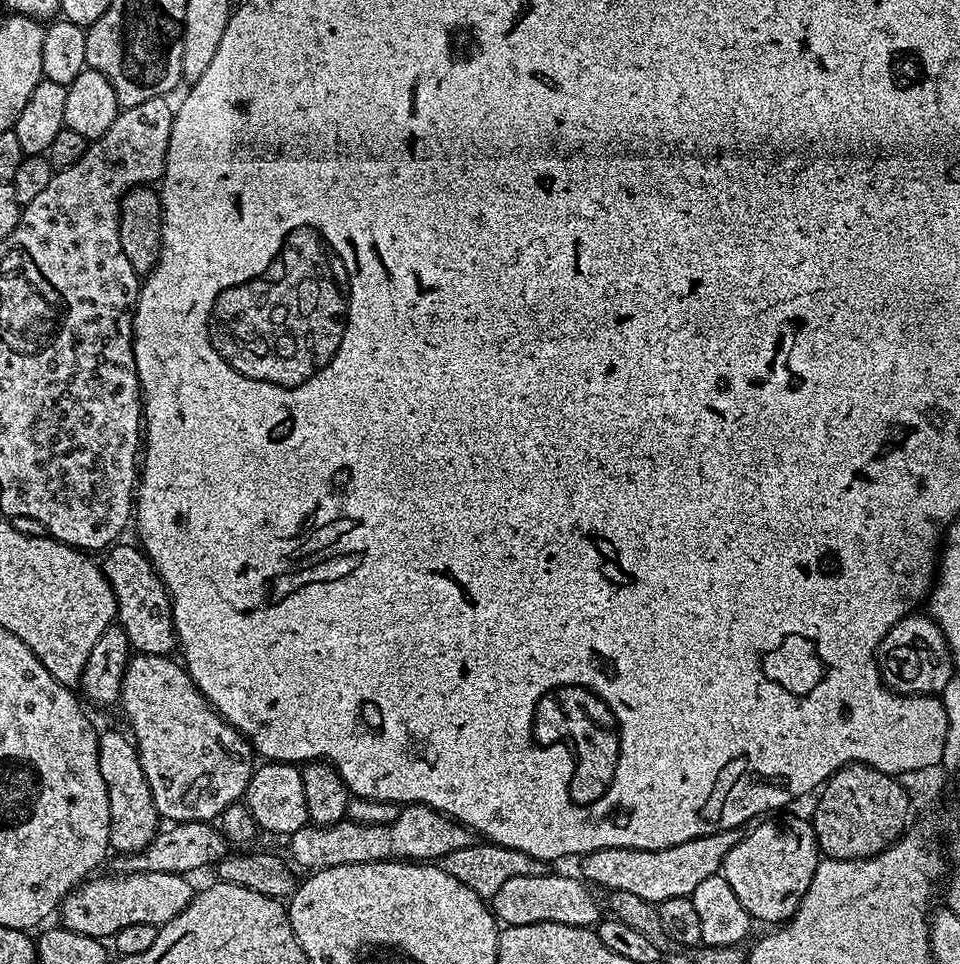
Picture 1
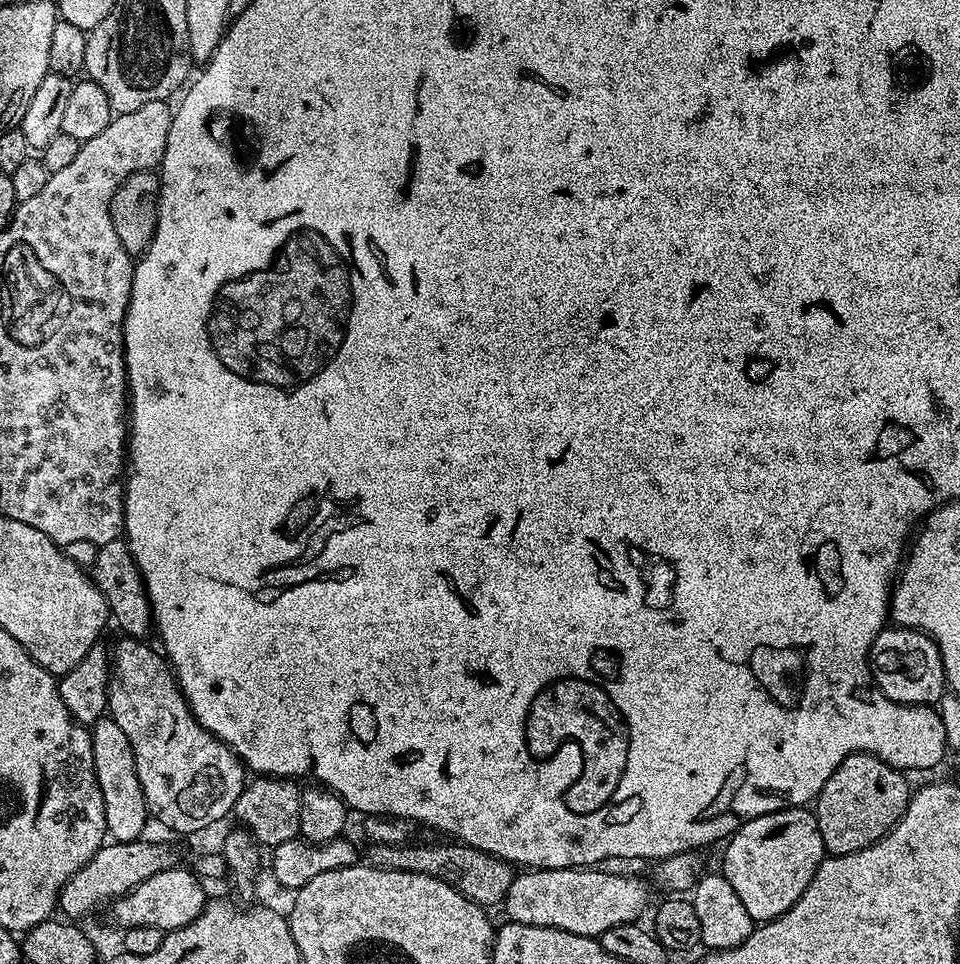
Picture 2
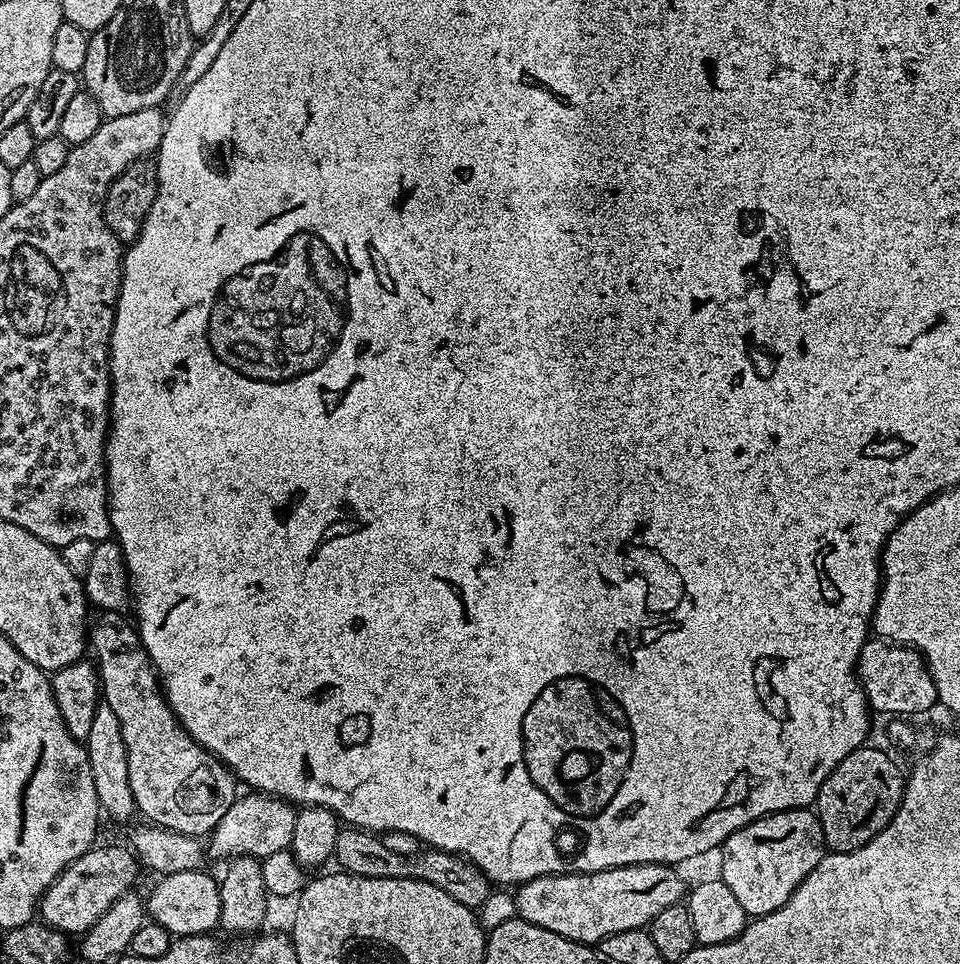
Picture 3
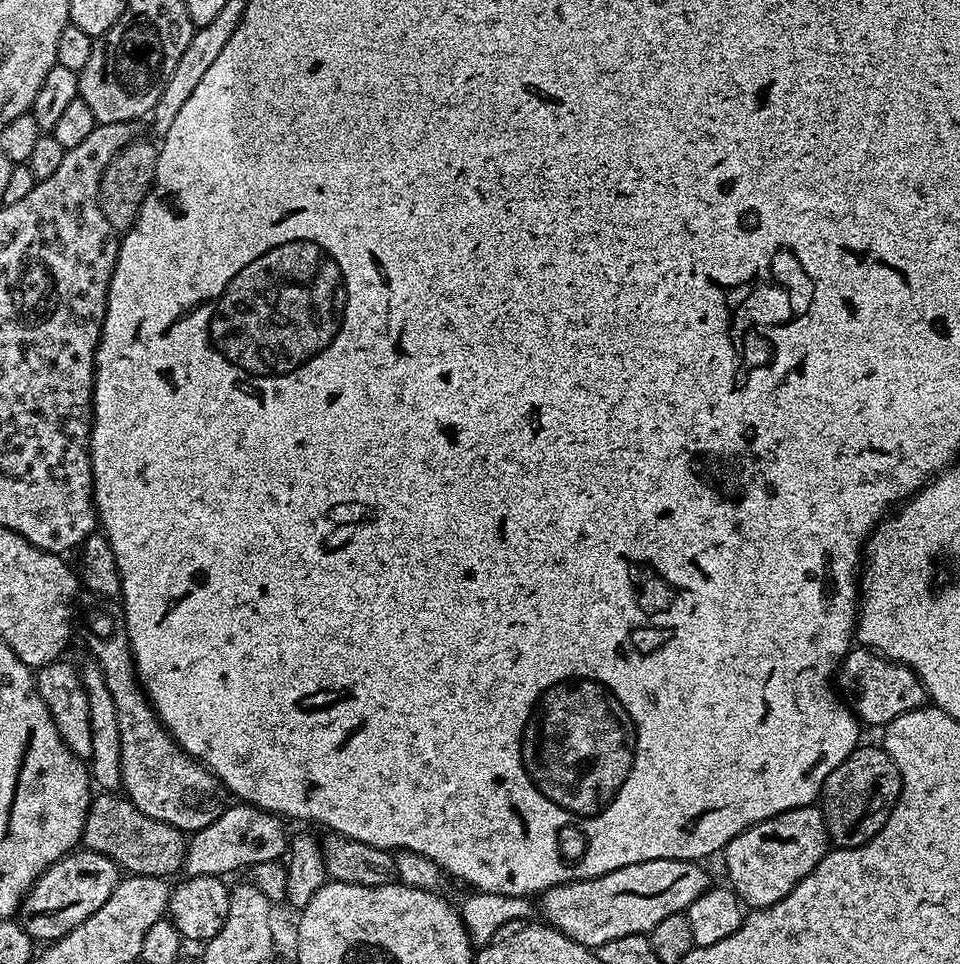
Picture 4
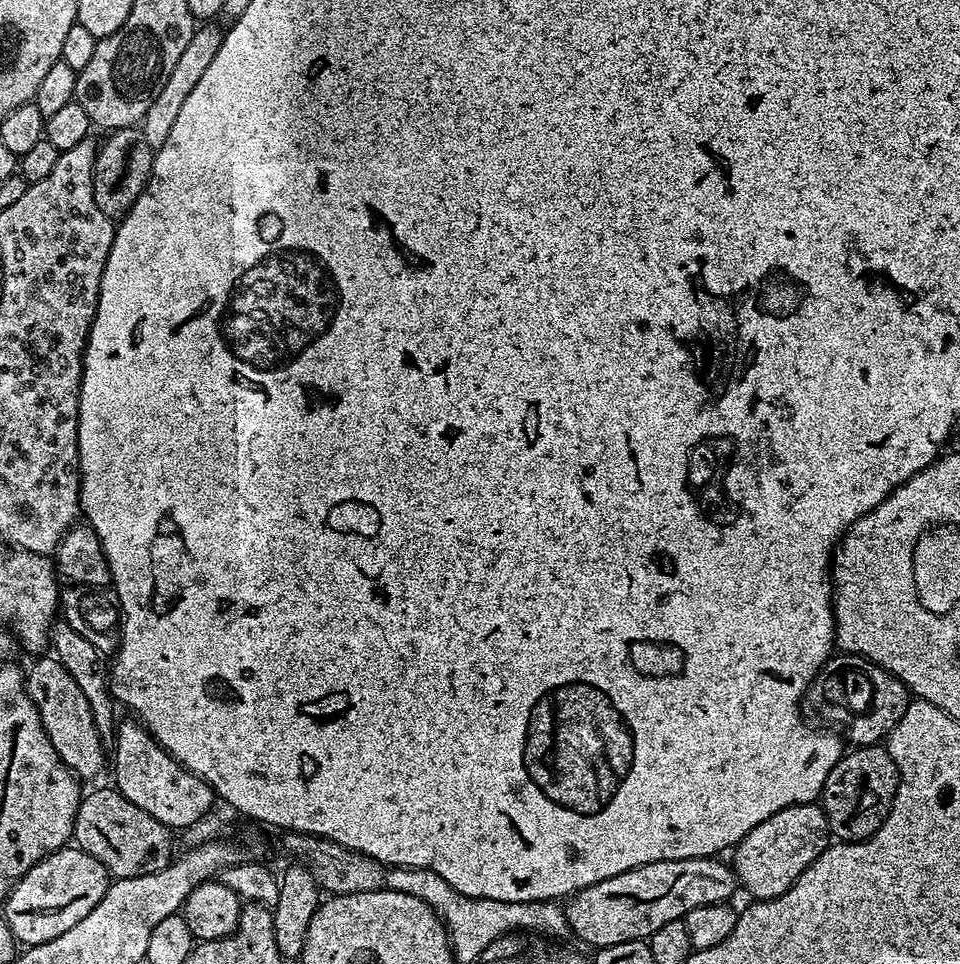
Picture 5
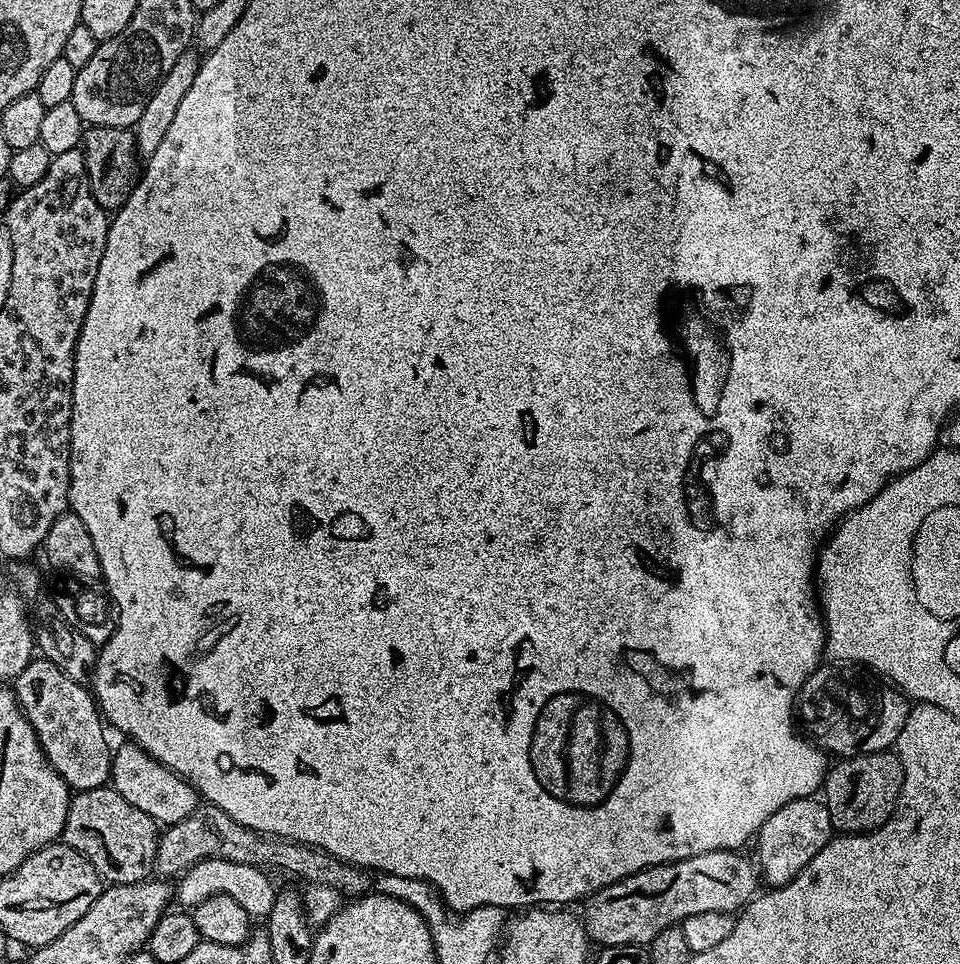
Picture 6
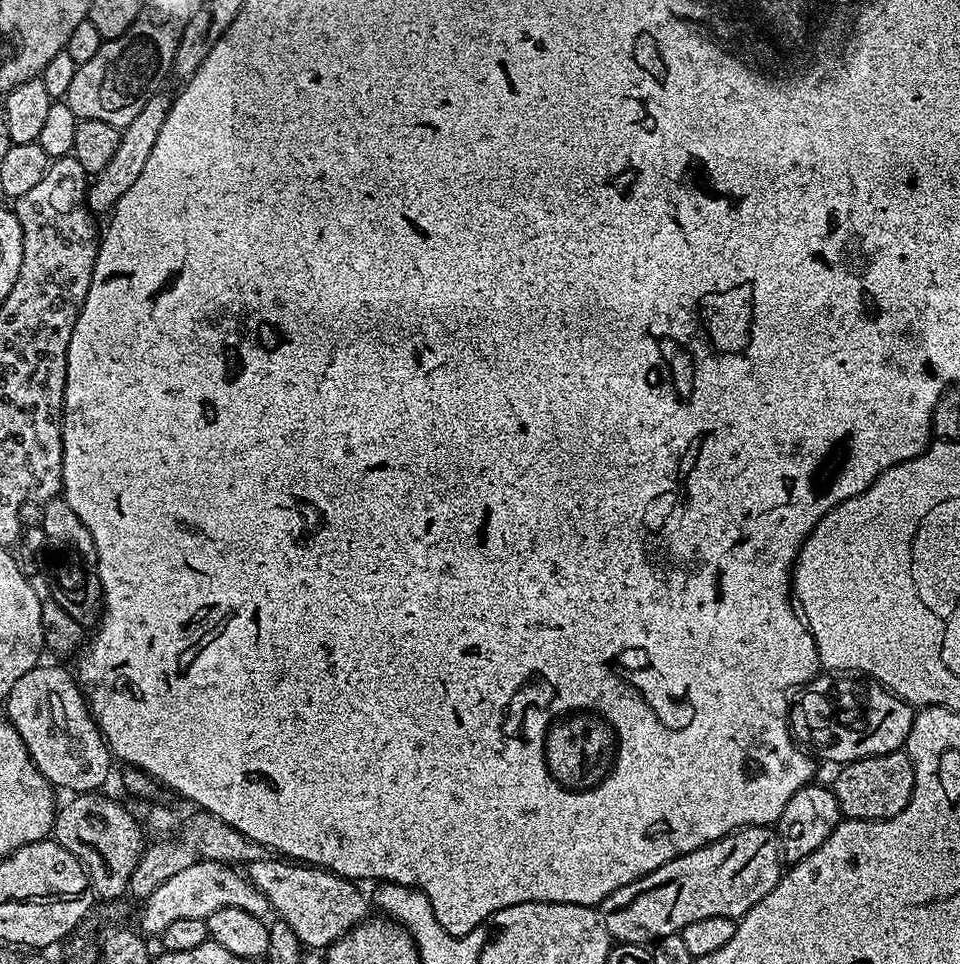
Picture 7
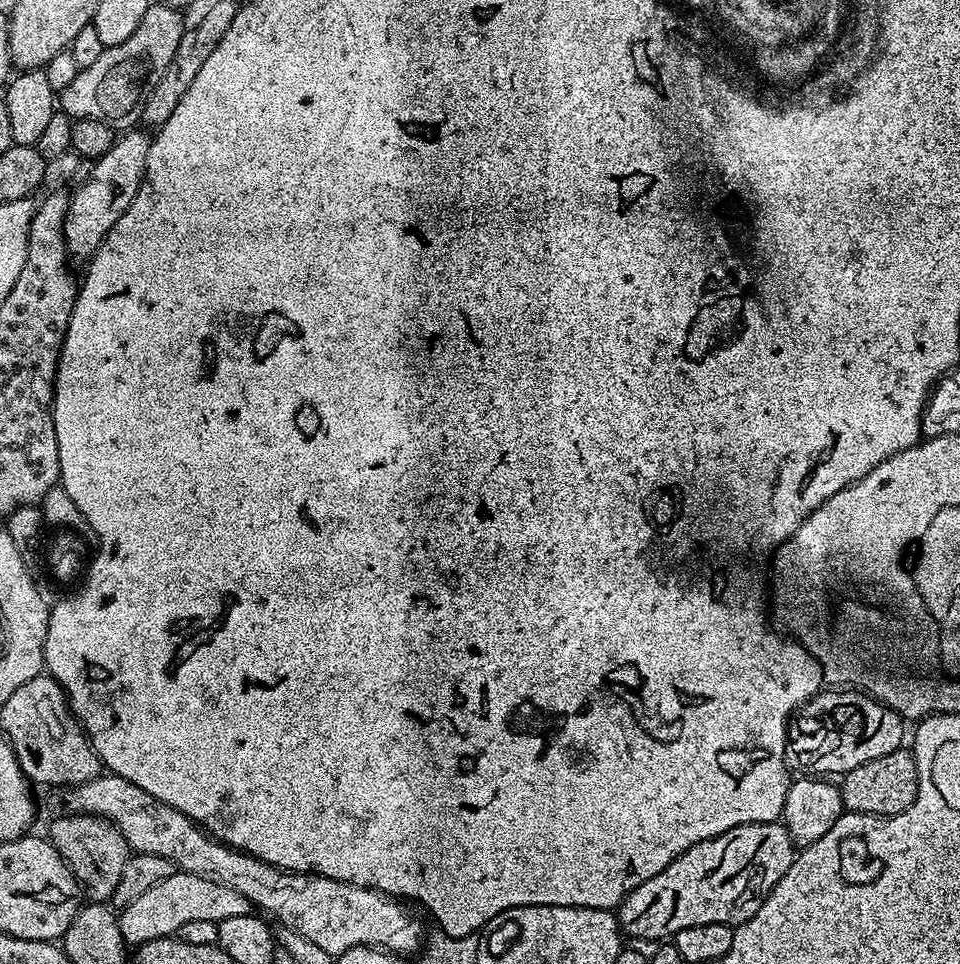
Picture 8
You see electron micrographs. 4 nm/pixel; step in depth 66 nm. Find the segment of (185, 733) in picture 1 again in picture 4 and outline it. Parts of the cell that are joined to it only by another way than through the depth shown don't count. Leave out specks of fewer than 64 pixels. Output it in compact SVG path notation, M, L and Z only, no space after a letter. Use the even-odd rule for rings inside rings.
M91 594L85 597L84 609L78 612L78 624L84 627L84 640L93 652L89 653L100 665L118 710L118 734L122 742L120 783L123 791L128 791L125 792L127 799L138 806L142 814L158 818L158 822L166 822L185 834L201 832L223 814L226 789L209 768L180 749L180 745L152 709L136 678L136 664L132 660L132 648L128 645L128 627L117 613L116 616L112 613L115 608L117 611L117 601Z

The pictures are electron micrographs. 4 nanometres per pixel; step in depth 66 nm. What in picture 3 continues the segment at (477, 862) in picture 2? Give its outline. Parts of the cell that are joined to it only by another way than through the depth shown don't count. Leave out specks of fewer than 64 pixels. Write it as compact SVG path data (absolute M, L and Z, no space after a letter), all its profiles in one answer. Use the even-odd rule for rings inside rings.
M351 826L341 827L336 842L335 863L343 871L361 876L362 878L406 878L412 876L416 880L425 880L438 890L446 890L450 898L457 902L462 902L462 906L476 910L481 904L486 902L490 891L490 881L487 876L483 876L474 866L462 856L456 856L452 852L443 852L437 848L421 850L413 856L403 856L383 846L379 835L373 834L363 828Z

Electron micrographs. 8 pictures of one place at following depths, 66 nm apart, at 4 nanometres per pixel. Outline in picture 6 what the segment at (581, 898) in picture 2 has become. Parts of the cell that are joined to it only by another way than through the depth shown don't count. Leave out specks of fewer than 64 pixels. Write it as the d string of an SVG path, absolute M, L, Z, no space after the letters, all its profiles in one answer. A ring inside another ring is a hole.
M736 850L698 854L685 860L674 860L670 864L644 868L633 876L598 890L587 897L583 905L582 919L589 937L595 943L597 940L600 946L646 946L658 934L662 934L662 930L683 924L690 914L706 914L706 910L739 913L758 892L757 865L740 855L744 854Z

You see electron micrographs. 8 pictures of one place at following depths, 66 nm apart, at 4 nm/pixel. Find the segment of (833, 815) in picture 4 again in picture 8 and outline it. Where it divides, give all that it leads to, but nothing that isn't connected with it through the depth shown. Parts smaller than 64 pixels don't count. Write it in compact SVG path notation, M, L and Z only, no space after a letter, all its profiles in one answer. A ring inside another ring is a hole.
M901 746L894 754L886 754L882 758L874 758L870 762L862 762L862 766L854 766L854 770L843 773L838 787L844 799L845 809L849 812L861 812L865 818L893 816L905 812L914 802L918 794L918 766L911 751Z

